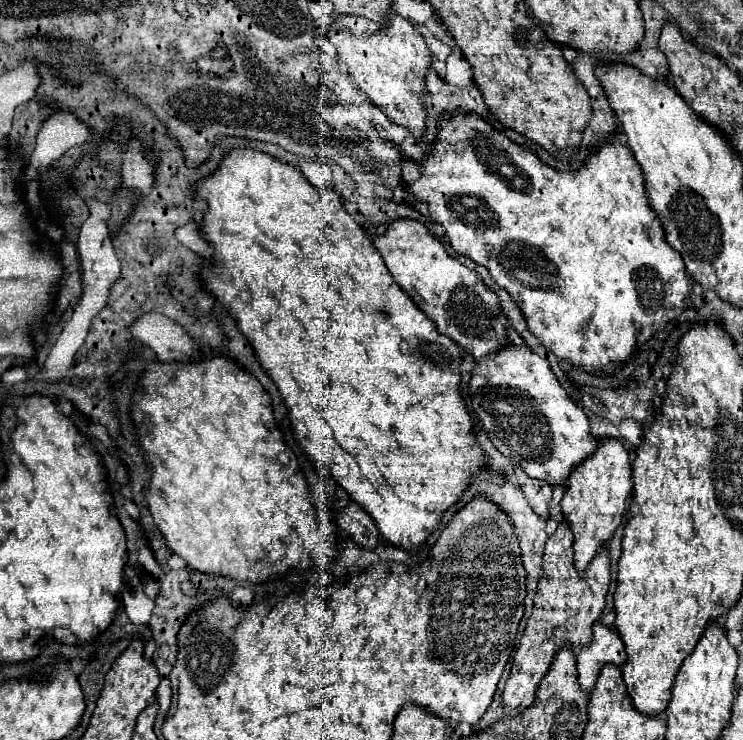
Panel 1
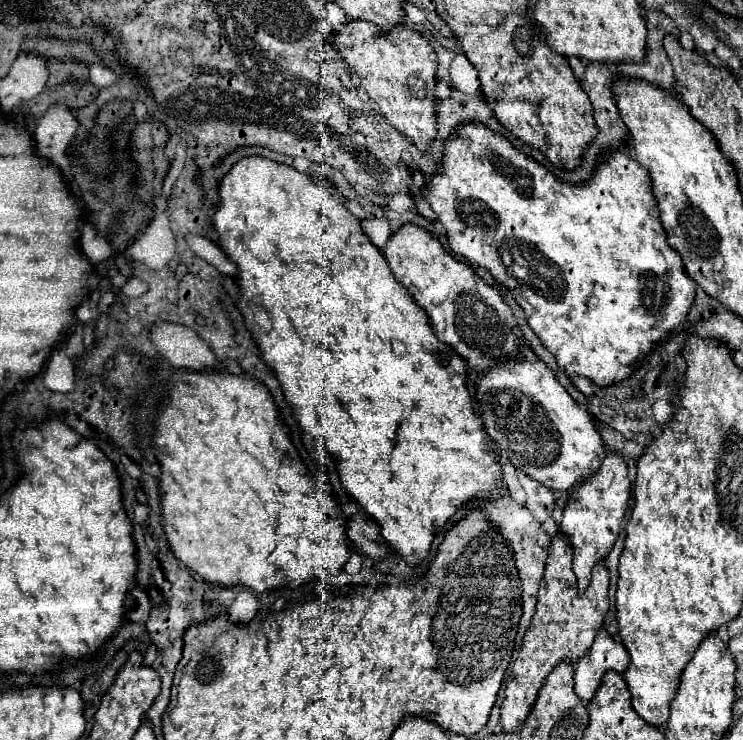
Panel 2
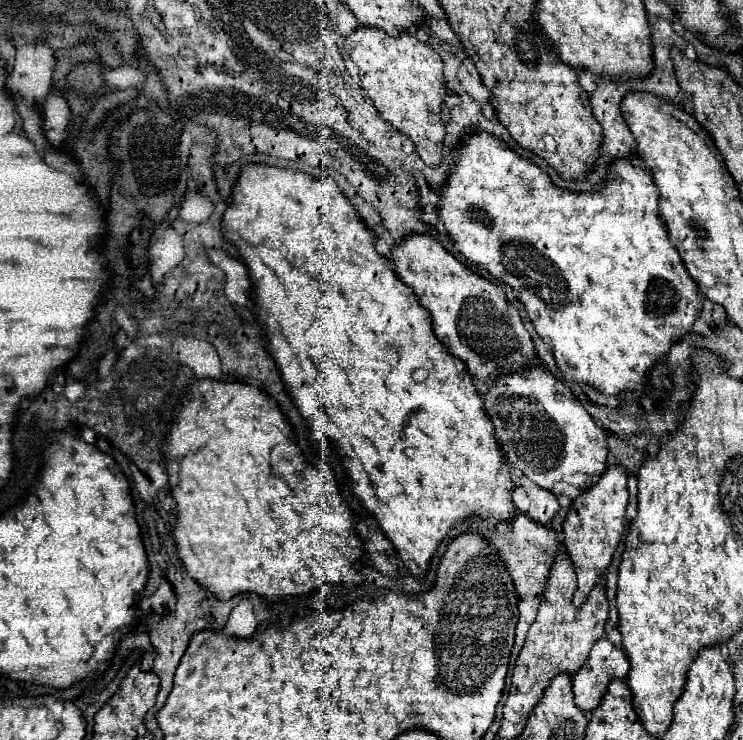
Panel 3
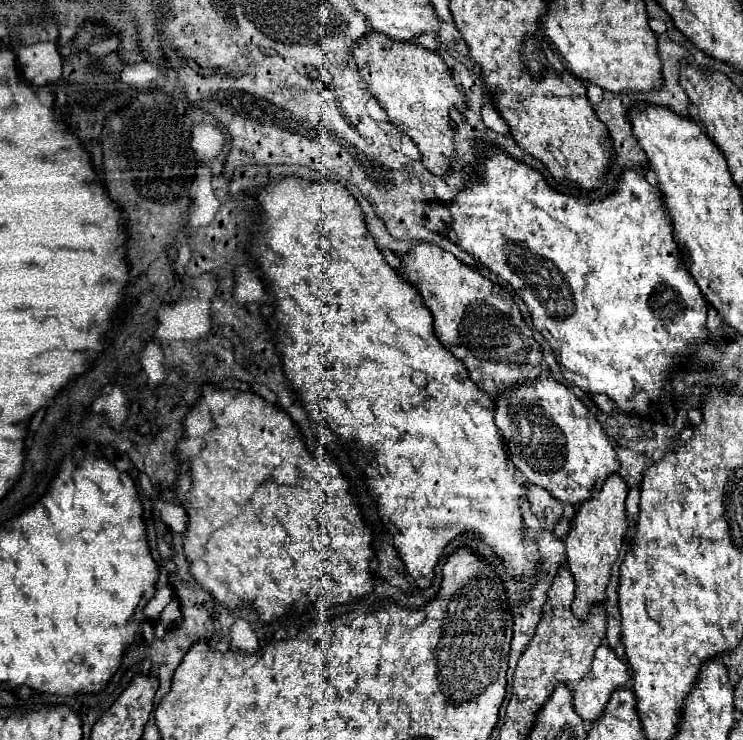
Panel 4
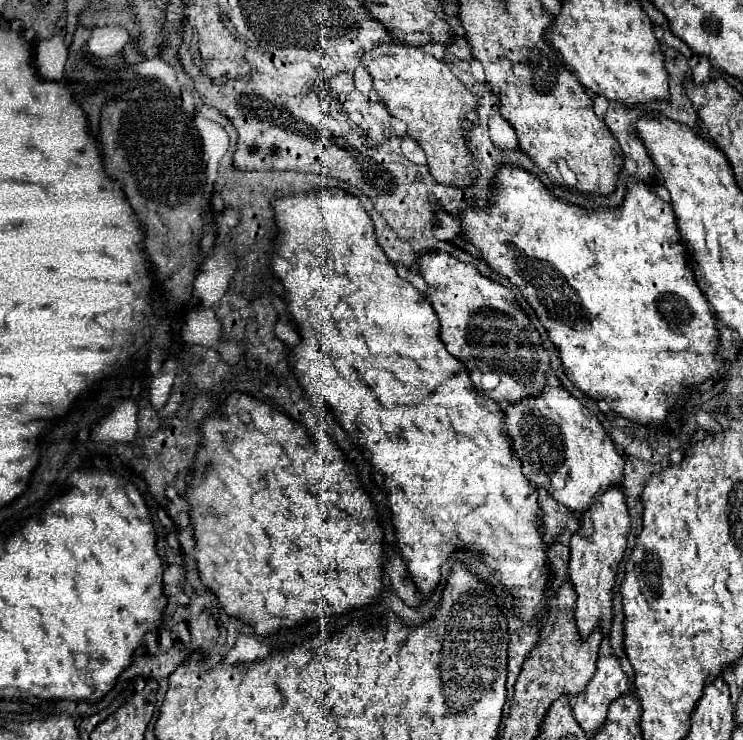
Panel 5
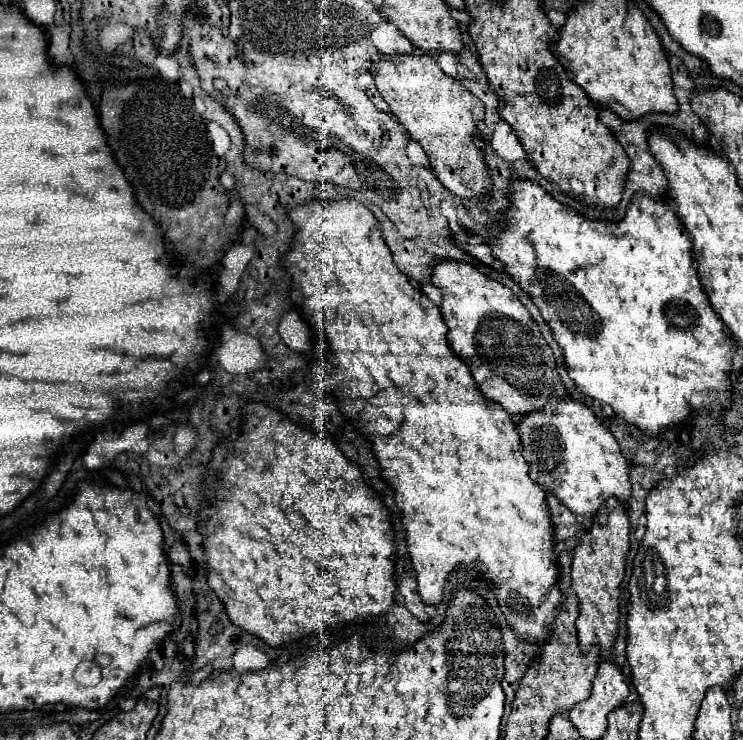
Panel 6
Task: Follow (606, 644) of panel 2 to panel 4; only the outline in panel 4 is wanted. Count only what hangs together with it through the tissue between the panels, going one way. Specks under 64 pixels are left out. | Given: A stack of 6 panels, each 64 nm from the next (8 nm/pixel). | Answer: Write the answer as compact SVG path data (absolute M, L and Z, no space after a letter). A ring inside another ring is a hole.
M600 646L594 654L590 674L586 674L586 678L574 688L574 710L586 724L592 724L604 712L612 692L626 686L628 680L628 666L612 648Z

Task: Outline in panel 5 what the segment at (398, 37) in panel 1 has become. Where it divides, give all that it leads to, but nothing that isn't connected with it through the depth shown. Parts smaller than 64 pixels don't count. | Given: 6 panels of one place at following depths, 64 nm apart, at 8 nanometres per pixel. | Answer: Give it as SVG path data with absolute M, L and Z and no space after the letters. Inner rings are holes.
M406 44L374 46L374 50L362 56L362 66L372 74L374 90L382 96L388 112L408 126L408 136L426 152L428 168L436 182L452 188L472 186L478 178L478 168L466 146L466 130L462 122L478 110L478 102L452 74L450 66L422 48Z

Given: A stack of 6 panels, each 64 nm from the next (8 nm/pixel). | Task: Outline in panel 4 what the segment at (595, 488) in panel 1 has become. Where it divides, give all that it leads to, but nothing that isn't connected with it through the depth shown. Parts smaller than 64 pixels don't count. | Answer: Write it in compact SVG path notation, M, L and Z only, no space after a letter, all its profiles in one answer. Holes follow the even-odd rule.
M618 474L610 476L588 502L576 508L576 516L564 540L568 552L568 570L572 572L576 582L576 598L572 602L572 612L582 622L588 620L590 608L594 604L602 604L606 600L606 586L610 582L610 572L614 562L618 560L622 540L628 530L626 506L624 506L626 496L628 496L626 482Z

